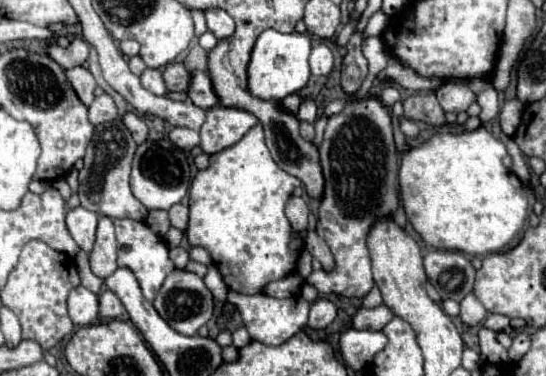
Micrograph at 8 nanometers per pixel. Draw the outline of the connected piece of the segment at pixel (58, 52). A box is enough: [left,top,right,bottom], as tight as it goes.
[47,39,89,69]

